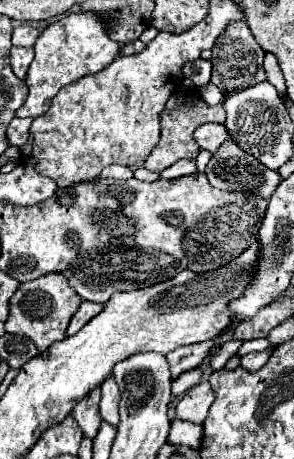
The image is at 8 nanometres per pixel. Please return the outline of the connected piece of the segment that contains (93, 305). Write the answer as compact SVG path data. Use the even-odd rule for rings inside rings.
M83 302L81 304L81 308L77 310L77 314L71 318L71 322L69 322L69 328L67 328L67 336L73 336L73 334L77 334L93 316L97 316L99 312L103 310L103 306L101 304L97 304L97 302Z

